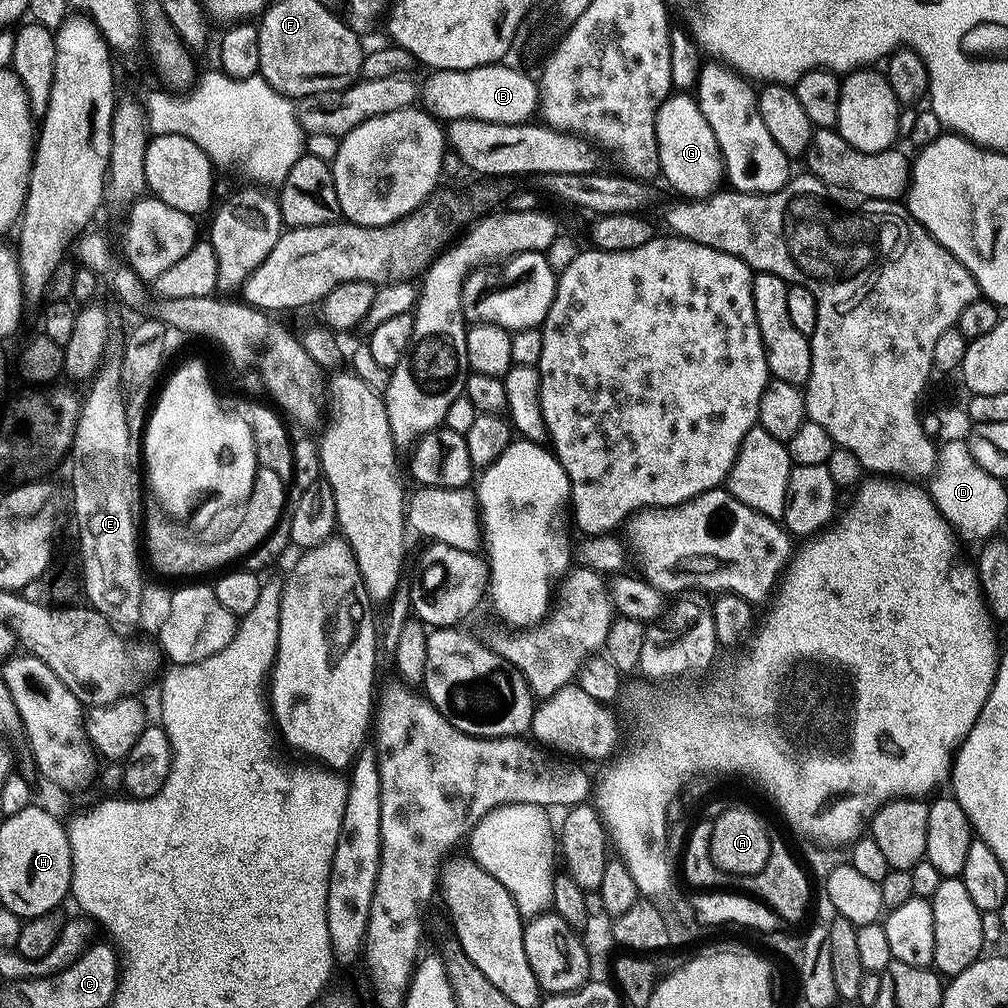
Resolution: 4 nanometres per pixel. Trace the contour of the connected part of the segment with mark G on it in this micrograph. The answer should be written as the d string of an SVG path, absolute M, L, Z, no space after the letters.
M669 94L660 101L656 112L656 141L659 175L665 176L669 186L680 192L676 194L684 198L703 198L721 187L725 179L724 159L720 156L714 130L710 130L710 122L706 122L699 103L691 95Z

